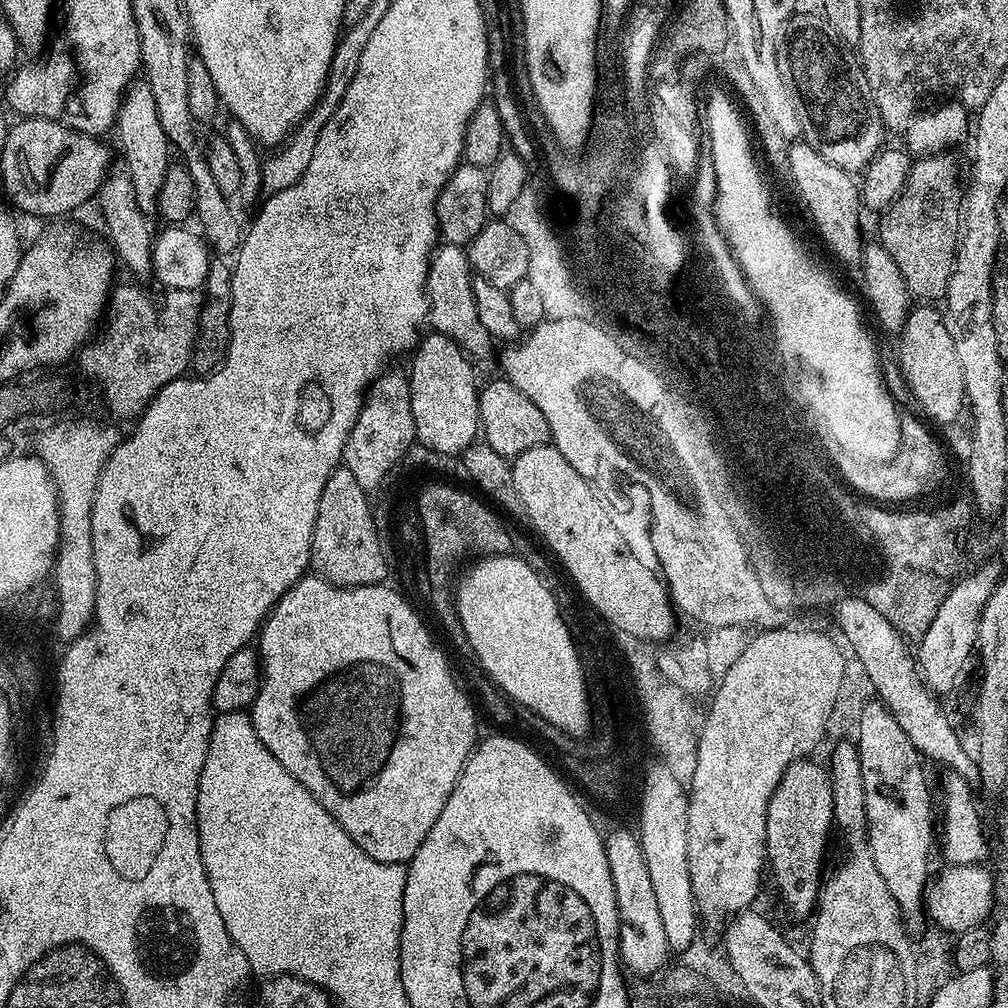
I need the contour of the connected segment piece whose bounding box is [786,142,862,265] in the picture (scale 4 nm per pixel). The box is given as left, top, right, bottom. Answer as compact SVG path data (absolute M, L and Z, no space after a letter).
M803 142L792 145L788 152L786 170L792 175L792 180L796 183L801 198L804 199L803 207L815 212L812 224L820 231L825 246L842 263L855 265L862 256L862 239L860 240L862 201L857 181L852 181L855 180L853 173L834 166L834 162L826 162L826 158L818 154L818 150Z

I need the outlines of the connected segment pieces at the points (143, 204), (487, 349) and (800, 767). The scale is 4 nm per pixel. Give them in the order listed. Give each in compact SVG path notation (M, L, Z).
M136 78L127 85L116 115L115 132L116 140L120 143L120 152L128 163L126 171L134 186L138 206L149 218L155 217L158 212L156 198L162 190L162 182L170 167L170 145L162 130L162 122L158 122L158 106L154 106L154 94L150 94L147 79Z
M441 243L439 247L433 251L432 259L428 262L428 286L426 289L427 299L430 301L430 307L427 309L427 319L432 319L431 327L435 331L440 332L444 336L449 336L452 341L459 344L469 357L488 356L492 352L492 344L494 338L486 330L486 326L482 326L482 322L478 318L478 310L474 304L474 294L472 293L472 281L474 273L472 264L468 260L468 253L461 245Z
M815 759L795 760L782 774L766 810L766 860L776 875L776 888L784 904L796 916L811 917L822 891L820 871L828 835L834 832L832 778L815 764Z

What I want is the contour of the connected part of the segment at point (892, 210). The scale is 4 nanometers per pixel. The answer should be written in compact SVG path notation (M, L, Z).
M948 152L924 154L912 160L912 168L900 196L879 217L878 243L894 258L909 293L926 302L946 294L956 247L960 241L960 206L964 199L960 164Z

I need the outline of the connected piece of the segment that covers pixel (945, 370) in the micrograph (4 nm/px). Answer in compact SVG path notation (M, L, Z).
M932 306L913 307L904 327L898 333L900 352L898 361L913 401L936 424L952 424L966 412L962 366L958 363L958 353L954 351L954 341L944 325L943 315Z

